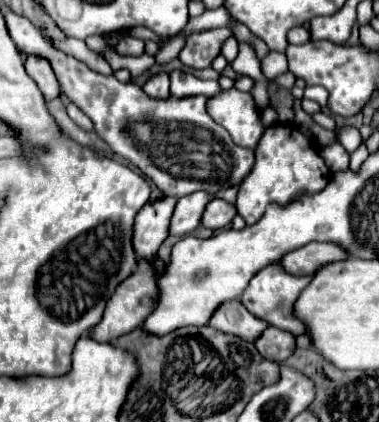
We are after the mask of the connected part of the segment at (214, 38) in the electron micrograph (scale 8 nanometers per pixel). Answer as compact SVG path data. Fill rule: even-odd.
M227 27L192 34L186 38L186 44L178 54L178 60L188 68L208 68L212 60L220 54L222 42L228 36L232 36L232 32Z

